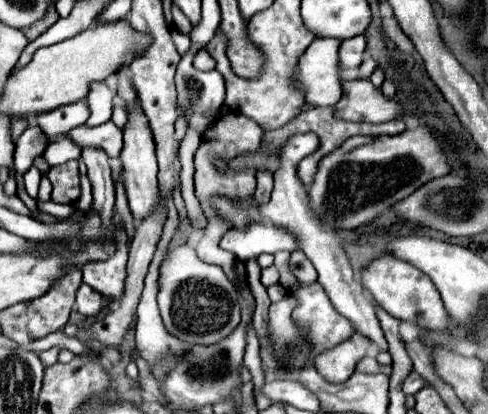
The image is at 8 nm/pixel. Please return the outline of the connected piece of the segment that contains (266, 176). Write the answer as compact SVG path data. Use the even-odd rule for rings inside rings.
M259 168L257 170L257 188L255 188L255 198L259 198L259 202L267 202L273 190L273 174L267 168Z

